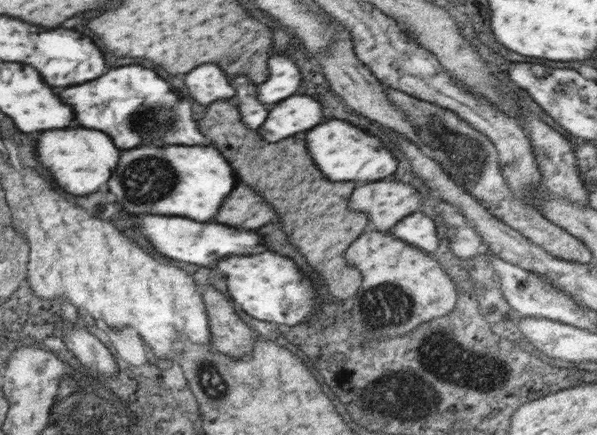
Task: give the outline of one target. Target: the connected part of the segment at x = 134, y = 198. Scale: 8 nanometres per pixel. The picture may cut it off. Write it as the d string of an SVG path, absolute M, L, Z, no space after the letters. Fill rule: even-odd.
M166 145L138 146L122 150L114 176L108 180L110 192L116 196L116 202L134 214L160 214L160 216L184 216L198 222L208 222L214 212L220 208L220 202L230 196L238 182L234 170L222 153L213 145Z

